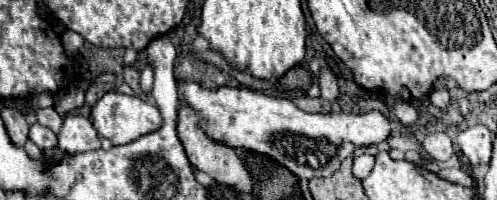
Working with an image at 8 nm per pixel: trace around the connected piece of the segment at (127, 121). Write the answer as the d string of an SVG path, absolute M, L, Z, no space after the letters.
M107 92L91 106L91 124L101 138L109 138L115 146L129 144L161 126L161 114L155 104L145 102L139 96L127 96L121 92Z

